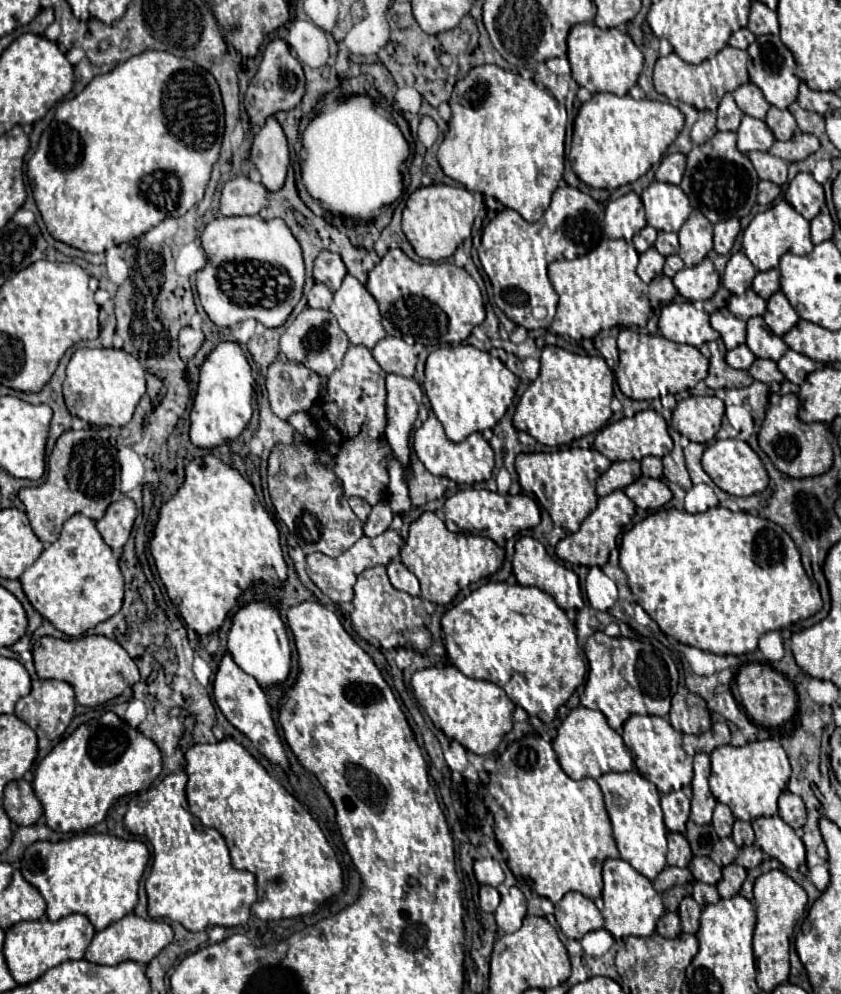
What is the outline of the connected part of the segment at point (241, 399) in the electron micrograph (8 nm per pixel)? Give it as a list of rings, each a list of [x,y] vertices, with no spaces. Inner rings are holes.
[[[237,342],[217,344],[201,364],[199,372],[199,386],[191,410],[191,442],[201,448],[215,448],[225,440],[237,438],[247,426],[253,412],[255,380],[251,364]]]

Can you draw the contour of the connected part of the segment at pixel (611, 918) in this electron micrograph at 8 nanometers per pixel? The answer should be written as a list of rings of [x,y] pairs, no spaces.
[[[617,858],[617,860],[605,860],[603,864],[603,918],[605,918],[605,930],[613,934],[615,940],[627,938],[627,936],[651,936],[655,932],[657,920],[665,914],[661,896],[653,888],[653,884],[641,876],[629,862]]]

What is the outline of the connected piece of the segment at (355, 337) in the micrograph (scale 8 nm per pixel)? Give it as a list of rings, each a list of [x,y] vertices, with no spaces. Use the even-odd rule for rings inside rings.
[[[351,274],[345,276],[341,288],[335,292],[329,312],[337,318],[339,328],[347,334],[353,346],[373,350],[373,346],[387,336],[381,326],[381,314],[375,298]]]

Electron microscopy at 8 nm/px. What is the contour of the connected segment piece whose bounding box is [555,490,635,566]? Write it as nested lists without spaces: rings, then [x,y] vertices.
[[[615,490],[609,496],[599,498],[597,508],[583,520],[581,528],[575,534],[569,534],[557,544],[557,556],[575,566],[603,566],[609,560],[609,552],[615,548],[615,540],[621,534],[623,526],[631,522],[635,514],[635,504],[625,496],[623,490]]]

